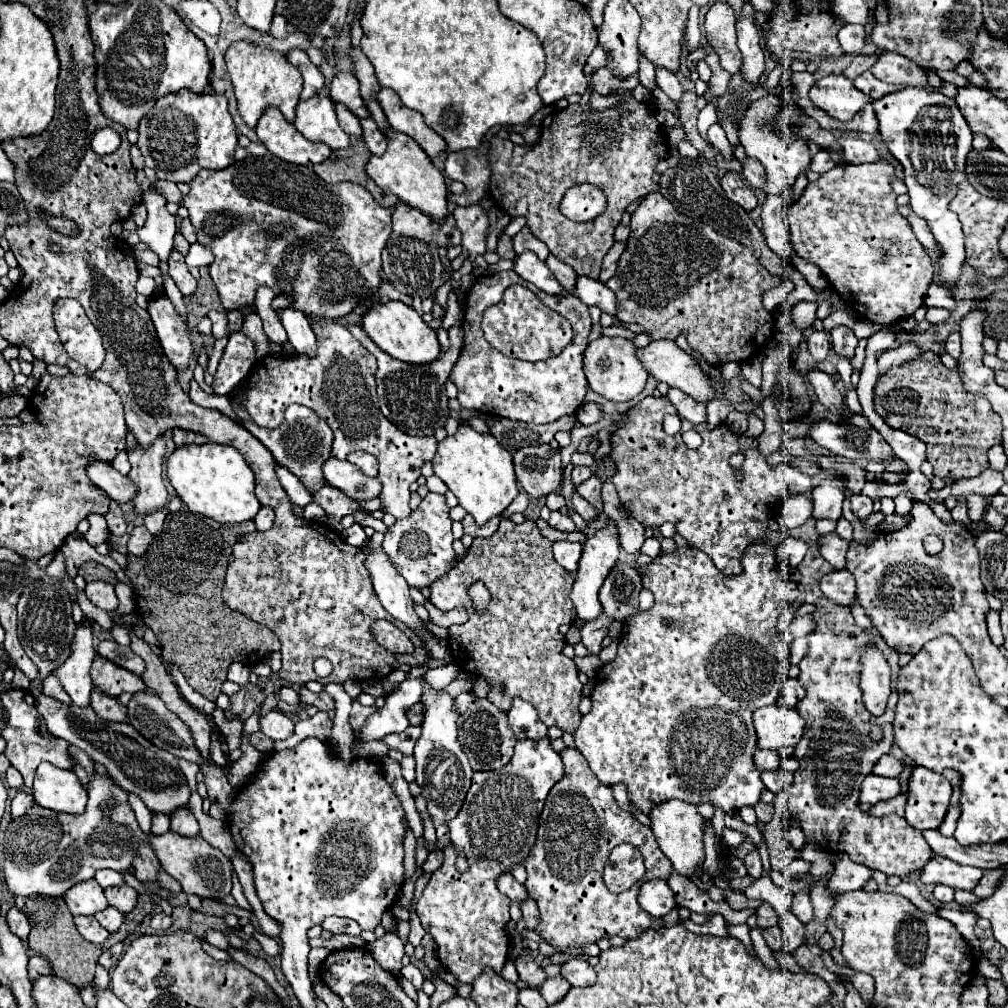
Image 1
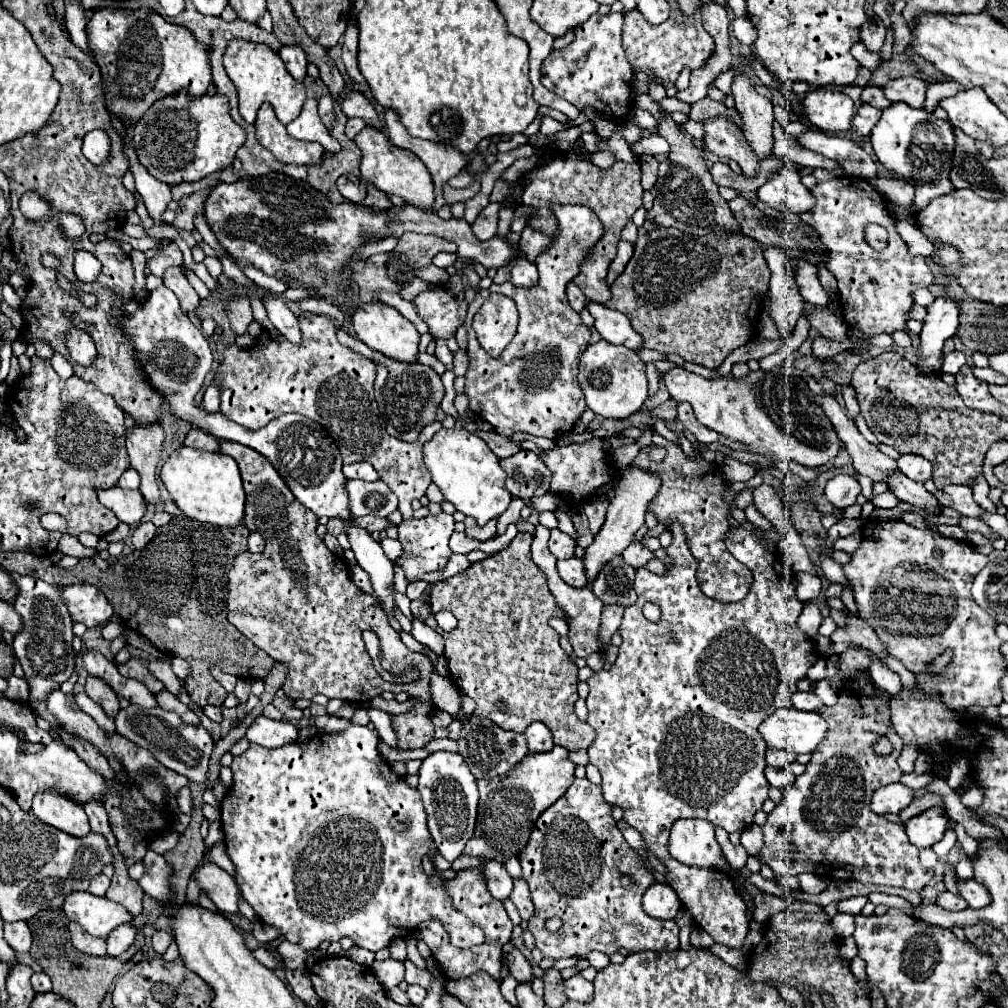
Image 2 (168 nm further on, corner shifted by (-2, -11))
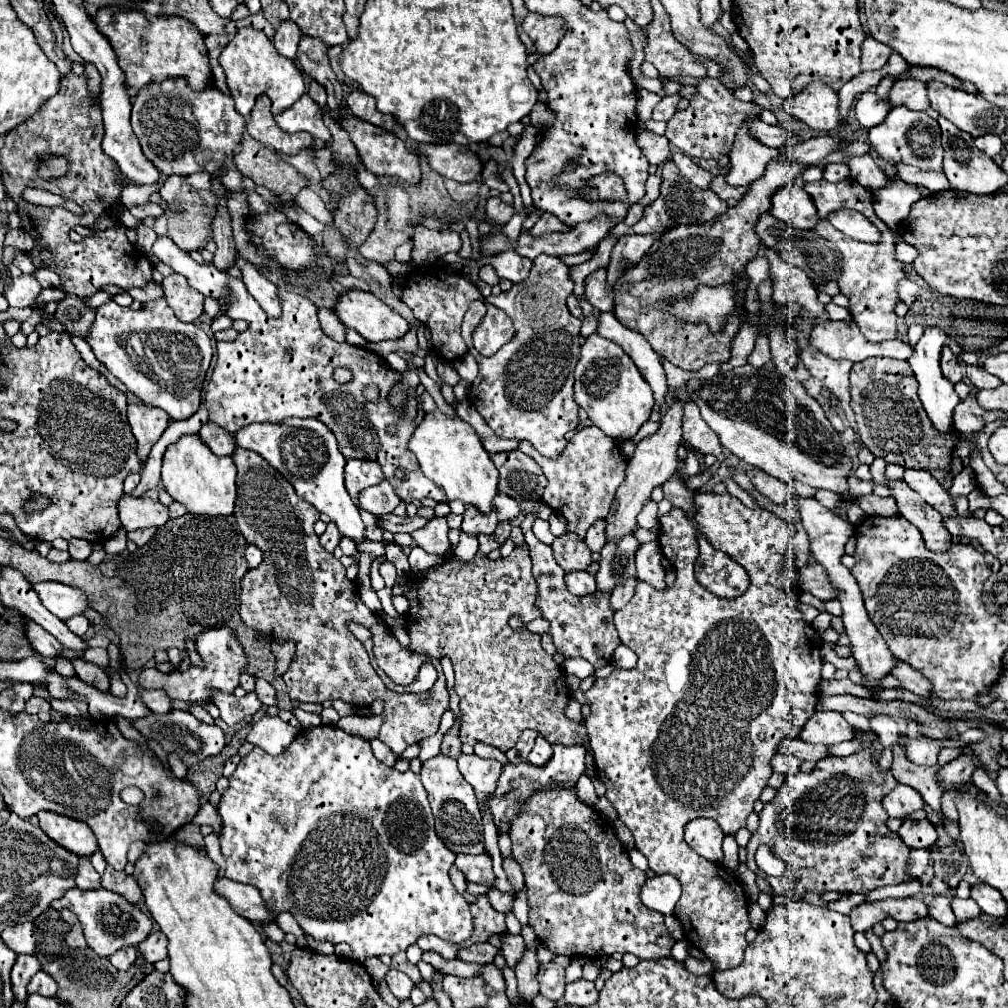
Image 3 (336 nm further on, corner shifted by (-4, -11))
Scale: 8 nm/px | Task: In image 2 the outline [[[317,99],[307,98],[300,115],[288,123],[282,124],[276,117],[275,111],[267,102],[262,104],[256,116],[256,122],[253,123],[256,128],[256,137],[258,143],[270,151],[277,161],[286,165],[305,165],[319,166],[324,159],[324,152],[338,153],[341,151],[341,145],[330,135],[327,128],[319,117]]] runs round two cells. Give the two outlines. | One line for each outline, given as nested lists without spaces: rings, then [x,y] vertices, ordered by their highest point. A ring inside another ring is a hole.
[[[307,98],[300,115],[288,123],[286,130],[291,137],[300,141],[316,142],[325,152],[338,153],[341,151],[341,145],[330,135],[327,128],[319,117],[317,99]]]
[[[267,102],[258,110],[256,122],[253,124],[258,143],[270,151],[279,163],[310,167],[319,166],[323,162],[325,149],[316,142],[300,141],[291,137]]]

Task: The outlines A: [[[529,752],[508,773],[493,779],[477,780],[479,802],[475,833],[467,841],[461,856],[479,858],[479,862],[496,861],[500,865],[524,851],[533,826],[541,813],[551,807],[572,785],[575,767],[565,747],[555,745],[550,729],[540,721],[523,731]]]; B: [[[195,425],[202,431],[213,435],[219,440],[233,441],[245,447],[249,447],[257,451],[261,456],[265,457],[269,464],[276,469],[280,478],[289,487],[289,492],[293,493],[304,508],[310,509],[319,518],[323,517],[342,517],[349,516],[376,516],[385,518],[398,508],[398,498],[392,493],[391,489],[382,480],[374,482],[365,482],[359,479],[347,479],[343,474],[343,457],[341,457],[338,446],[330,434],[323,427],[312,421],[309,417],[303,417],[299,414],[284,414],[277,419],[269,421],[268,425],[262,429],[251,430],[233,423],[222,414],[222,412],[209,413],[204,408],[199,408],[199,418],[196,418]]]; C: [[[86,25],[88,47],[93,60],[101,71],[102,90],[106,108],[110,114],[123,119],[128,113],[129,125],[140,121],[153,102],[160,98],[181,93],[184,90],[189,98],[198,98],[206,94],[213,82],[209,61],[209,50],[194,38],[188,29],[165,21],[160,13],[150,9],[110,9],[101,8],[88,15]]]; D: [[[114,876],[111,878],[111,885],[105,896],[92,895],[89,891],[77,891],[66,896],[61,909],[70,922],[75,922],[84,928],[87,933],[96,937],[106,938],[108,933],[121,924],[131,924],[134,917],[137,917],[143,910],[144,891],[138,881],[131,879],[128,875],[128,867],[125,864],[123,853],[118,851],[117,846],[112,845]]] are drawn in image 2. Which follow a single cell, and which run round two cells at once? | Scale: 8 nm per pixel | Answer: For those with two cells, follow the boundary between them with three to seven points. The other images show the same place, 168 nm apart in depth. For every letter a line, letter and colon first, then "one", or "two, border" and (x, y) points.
A: two, border (555, 745), (550, 750), (529, 752)
B: two, border (347, 480), (343, 484), (343, 489), (347, 495), (348, 512), (351, 515)
C: one
D: two, border (105, 896), (120, 904), (132, 918)

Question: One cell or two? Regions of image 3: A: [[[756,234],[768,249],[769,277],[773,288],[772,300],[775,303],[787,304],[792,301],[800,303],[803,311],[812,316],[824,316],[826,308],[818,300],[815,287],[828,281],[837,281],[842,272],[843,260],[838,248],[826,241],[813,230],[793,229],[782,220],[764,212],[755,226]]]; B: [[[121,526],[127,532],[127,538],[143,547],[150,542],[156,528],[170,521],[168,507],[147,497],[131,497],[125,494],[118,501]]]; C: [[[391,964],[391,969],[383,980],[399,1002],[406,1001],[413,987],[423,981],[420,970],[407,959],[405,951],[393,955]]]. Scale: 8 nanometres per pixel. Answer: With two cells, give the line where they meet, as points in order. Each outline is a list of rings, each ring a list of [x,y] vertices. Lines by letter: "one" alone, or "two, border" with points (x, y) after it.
A: two, border (768, 248), (773, 248), (784, 260), (801, 268), (813, 286)
B: two, border (155, 528), (149, 526), (127, 532)
C: two, border (391, 968), (401, 970), (415, 985)

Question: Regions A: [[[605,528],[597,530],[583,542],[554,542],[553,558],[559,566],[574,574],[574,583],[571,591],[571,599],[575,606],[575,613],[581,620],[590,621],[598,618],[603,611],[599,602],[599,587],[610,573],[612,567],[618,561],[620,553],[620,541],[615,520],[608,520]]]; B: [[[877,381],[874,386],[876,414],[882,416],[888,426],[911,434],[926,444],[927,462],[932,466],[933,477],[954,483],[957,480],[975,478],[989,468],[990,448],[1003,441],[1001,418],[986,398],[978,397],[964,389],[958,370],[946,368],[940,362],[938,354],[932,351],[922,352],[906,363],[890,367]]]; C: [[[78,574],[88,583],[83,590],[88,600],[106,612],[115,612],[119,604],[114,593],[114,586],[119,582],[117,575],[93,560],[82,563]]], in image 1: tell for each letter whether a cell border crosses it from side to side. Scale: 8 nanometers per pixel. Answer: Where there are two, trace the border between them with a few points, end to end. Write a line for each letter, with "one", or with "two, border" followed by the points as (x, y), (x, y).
A: two, border (583, 543), (579, 559), (574, 574)
B: one
C: two, border (87, 582), (101, 579), (113, 586)

